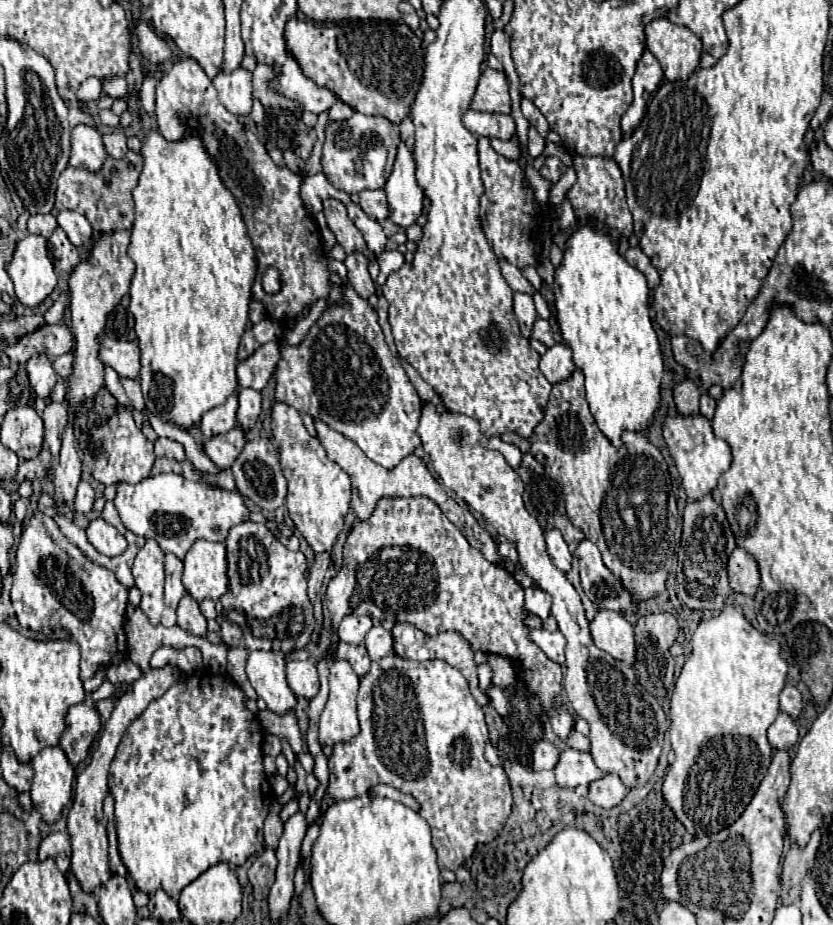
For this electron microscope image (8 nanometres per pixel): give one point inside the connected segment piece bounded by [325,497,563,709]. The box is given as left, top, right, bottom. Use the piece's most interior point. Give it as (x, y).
(424, 571)

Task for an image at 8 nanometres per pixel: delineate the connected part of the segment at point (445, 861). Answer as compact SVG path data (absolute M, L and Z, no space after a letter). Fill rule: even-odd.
M391 653L371 661L369 673L361 679L357 709L361 723L359 735L345 743L333 745L333 755L327 759L327 795L331 799L353 799L379 783L413 795L421 803L421 817L431 825L437 863L451 871L473 855L477 843L489 843L501 833L505 819L511 813L511 787L503 767L493 767L483 757L483 747L489 739L485 715L473 699L469 683L459 669L441 659L411 661Z

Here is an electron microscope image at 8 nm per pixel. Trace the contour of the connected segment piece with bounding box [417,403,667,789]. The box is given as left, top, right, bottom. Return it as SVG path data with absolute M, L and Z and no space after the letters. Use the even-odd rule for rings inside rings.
M425 403L417 433L443 485L461 497L473 511L481 513L501 535L515 541L523 571L551 595L551 615L557 619L559 631L567 639L567 671L563 685L575 715L585 719L591 727L593 761L605 773L619 775L625 787L643 787L657 769L667 717L657 699L643 699L643 695L637 693L637 675L631 665L615 661L609 653L595 647L579 593L565 579L565 573L551 563L543 541L543 529L523 505L521 477L499 451L487 449L489 439L481 433L479 423L467 415L451 411L439 413L433 403Z

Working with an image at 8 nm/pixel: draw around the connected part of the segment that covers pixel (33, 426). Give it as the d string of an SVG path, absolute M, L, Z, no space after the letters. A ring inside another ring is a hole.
M29 405L7 411L1 423L1 443L23 459L37 457L43 445L43 419Z

